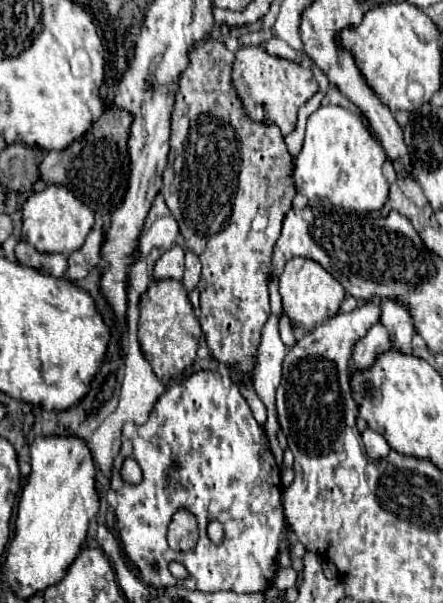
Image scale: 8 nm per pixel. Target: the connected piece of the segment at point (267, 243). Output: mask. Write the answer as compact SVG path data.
M206 40L190 52L190 64L182 72L172 112L170 158L164 170L162 194L180 226L180 234L202 264L200 276L200 326L208 340L210 354L234 366L234 380L250 376L252 360L260 342L260 332L270 316L268 278L272 270L272 248L282 230L282 216L290 210L296 194L290 180L292 156L276 124L254 122L244 112L244 104L232 86L234 54L222 40Z

